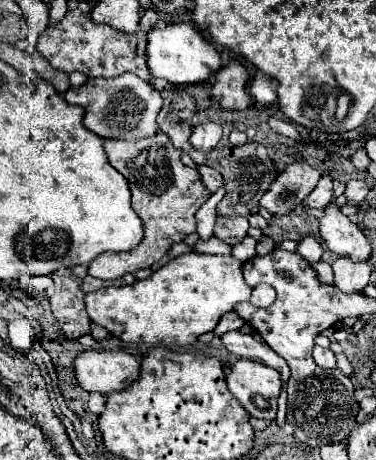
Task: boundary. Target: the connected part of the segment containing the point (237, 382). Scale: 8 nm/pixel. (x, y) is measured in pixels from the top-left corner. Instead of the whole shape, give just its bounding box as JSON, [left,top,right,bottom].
[228,359,280,419]

